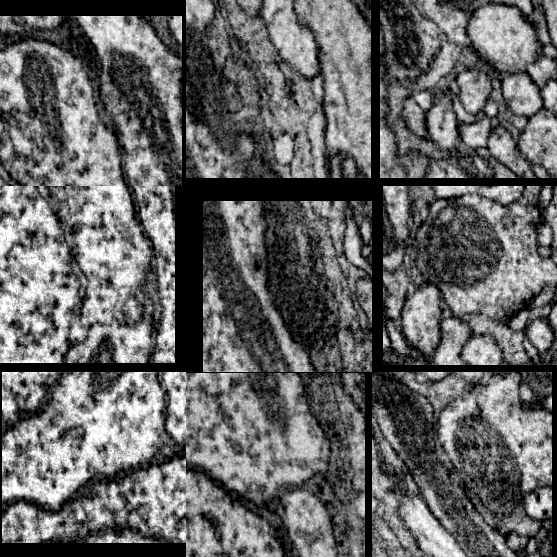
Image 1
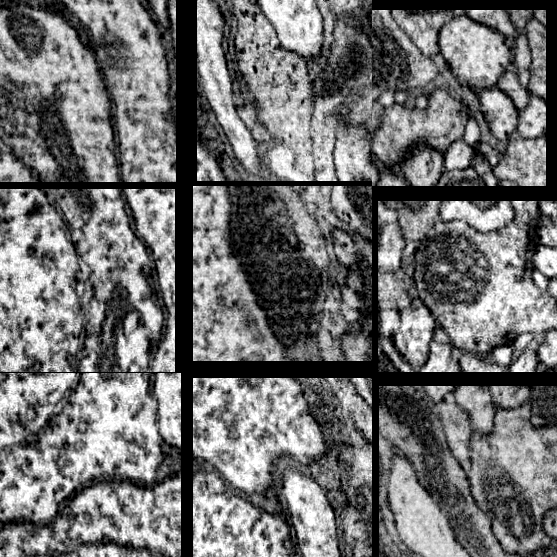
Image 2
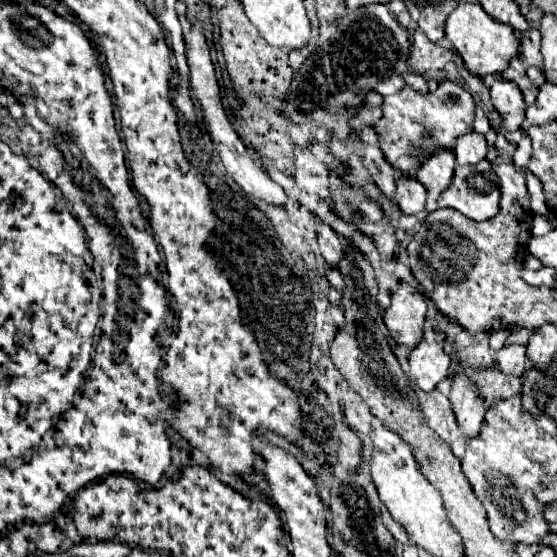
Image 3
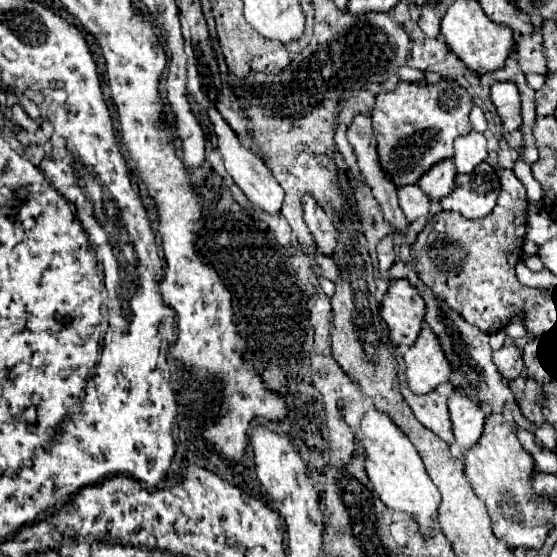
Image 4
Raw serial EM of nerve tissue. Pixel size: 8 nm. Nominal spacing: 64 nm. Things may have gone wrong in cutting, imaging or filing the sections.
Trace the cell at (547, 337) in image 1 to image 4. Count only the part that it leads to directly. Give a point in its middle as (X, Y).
(510, 360)

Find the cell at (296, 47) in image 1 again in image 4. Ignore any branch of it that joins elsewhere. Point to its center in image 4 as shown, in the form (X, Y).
(274, 11)

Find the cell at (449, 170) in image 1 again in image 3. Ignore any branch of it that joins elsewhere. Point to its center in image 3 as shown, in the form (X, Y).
(475, 190)

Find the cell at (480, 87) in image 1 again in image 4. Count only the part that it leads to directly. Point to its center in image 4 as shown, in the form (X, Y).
(416, 126)

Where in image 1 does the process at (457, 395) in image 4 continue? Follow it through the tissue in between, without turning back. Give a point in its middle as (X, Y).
(482, 352)

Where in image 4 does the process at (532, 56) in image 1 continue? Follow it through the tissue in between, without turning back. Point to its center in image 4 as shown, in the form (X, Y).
(483, 46)

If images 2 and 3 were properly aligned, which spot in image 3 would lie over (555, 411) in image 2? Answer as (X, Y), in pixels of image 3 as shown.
(548, 397)

